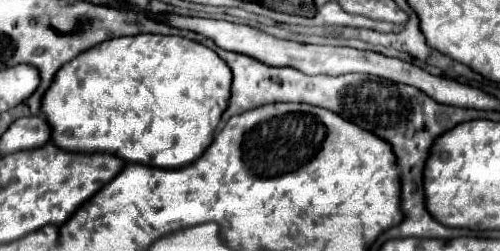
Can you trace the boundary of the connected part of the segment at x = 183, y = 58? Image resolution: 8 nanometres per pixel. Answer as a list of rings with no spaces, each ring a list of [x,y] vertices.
[[[166,35],[120,37],[100,43],[64,65],[42,101],[42,111],[52,125],[52,141],[66,151],[112,153],[126,161],[176,169],[196,161],[212,143],[230,101],[230,85],[230,67],[196,41]]]

